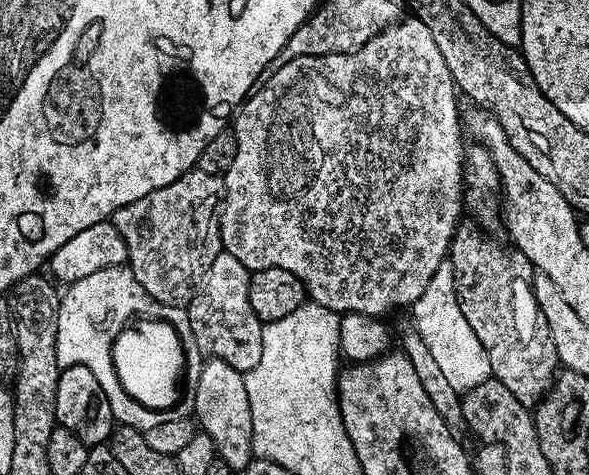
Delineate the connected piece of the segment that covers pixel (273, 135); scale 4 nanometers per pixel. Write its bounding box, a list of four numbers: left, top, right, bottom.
[221,18,466,318]

